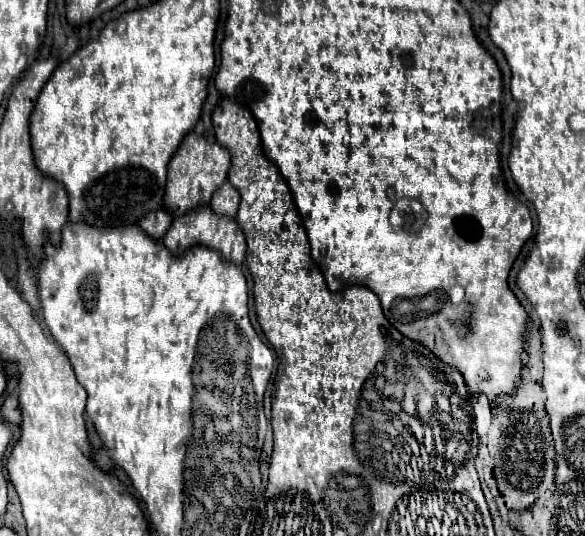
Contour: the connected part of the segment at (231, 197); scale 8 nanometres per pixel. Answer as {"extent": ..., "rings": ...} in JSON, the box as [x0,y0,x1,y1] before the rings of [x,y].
{"extent":[210,182,240,218],"rings":[[[224,182],[222,188],[214,194],[214,200],[210,202],[210,208],[220,216],[234,218],[236,212],[238,212],[238,202],[240,202],[240,194],[236,192],[236,188],[232,188],[230,182]]]}

